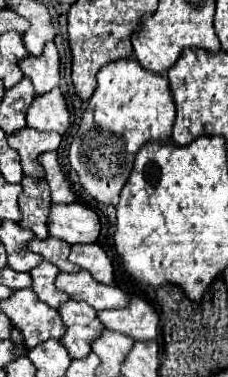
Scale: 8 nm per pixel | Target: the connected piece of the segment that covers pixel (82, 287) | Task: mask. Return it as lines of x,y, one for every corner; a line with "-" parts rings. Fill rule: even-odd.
79,270
73,274
59,272
55,280
57,290
65,292
73,300
83,300
95,310
107,310
107,308
123,308
129,300
129,294
123,292
117,286
103,286
101,282
93,280
93,276
87,270

